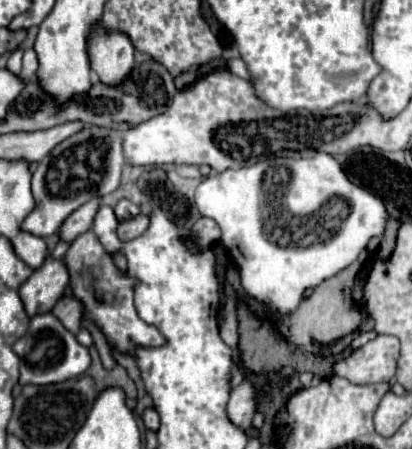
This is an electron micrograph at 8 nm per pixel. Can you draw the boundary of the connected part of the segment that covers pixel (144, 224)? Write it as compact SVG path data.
M136 215L134 219L128 219L128 221L120 221L118 223L118 237L122 241L132 241L136 239L138 235L142 235L146 229L148 229L148 217L146 215Z

